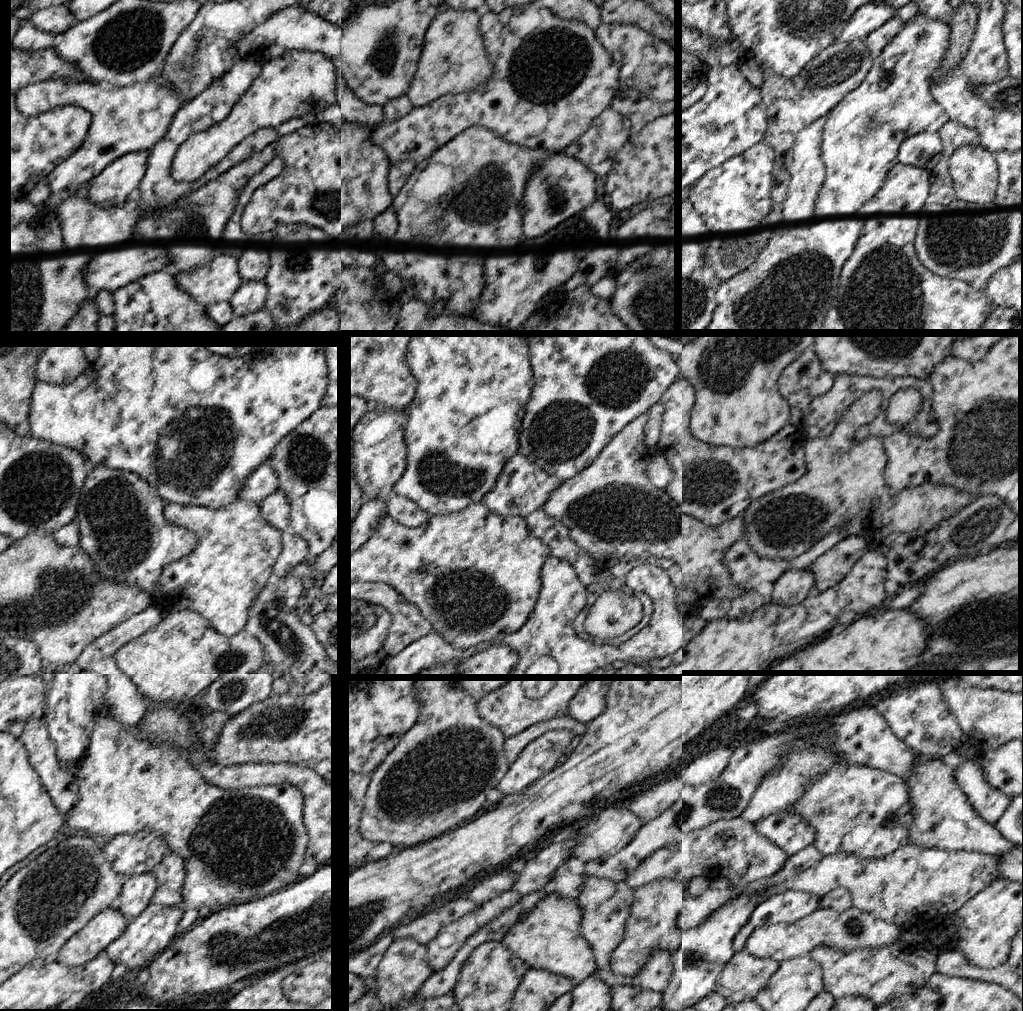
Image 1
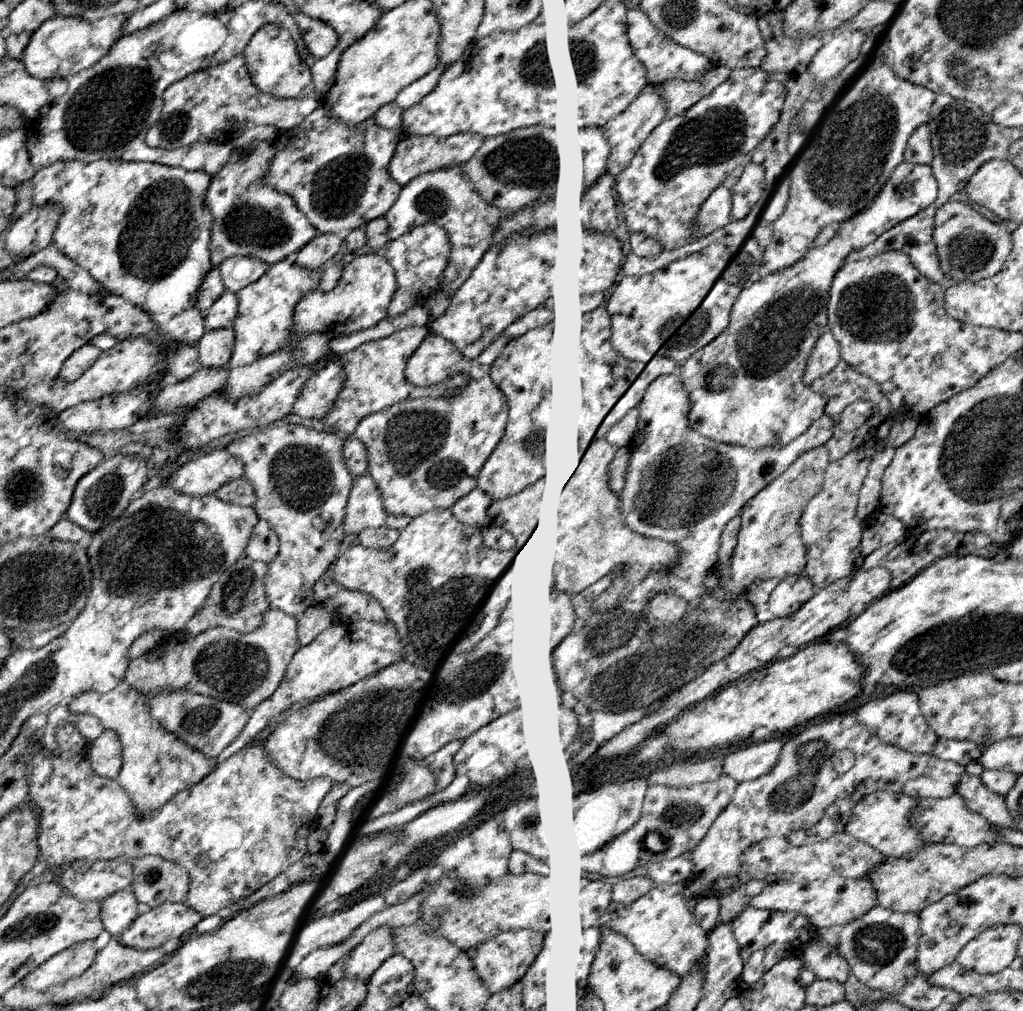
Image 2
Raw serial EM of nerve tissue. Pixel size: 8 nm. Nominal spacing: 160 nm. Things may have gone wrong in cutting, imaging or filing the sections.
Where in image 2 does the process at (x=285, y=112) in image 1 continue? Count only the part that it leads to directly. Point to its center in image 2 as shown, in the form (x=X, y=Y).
(x=273, y=59)

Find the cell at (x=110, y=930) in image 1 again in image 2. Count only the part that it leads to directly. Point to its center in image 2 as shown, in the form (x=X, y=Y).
(x=76, y=961)

